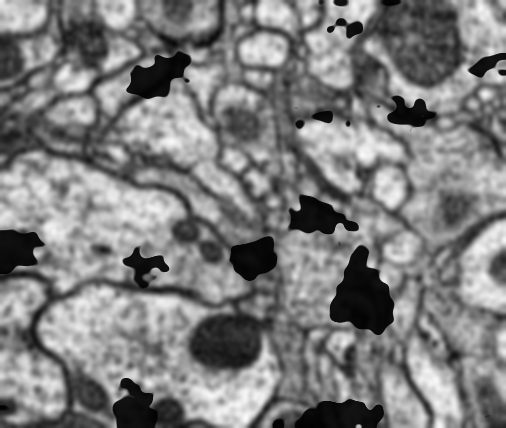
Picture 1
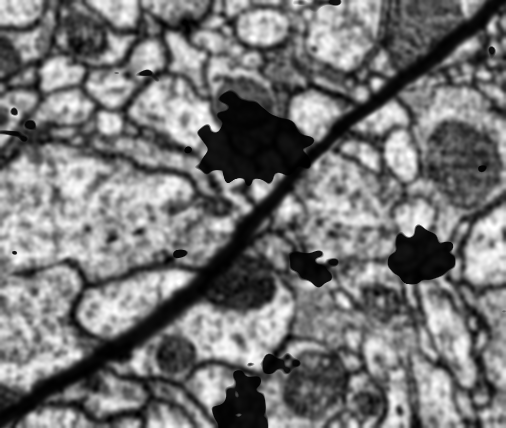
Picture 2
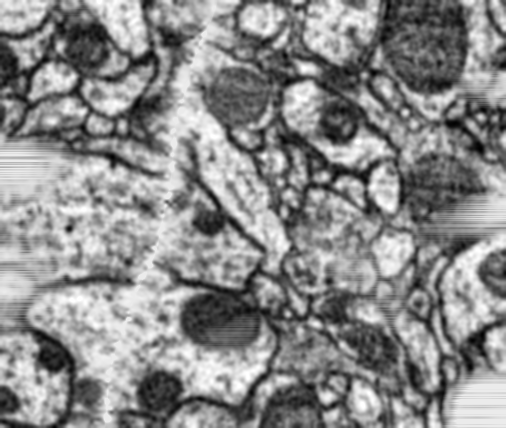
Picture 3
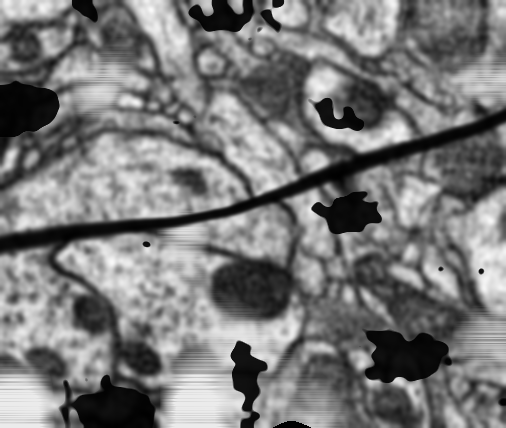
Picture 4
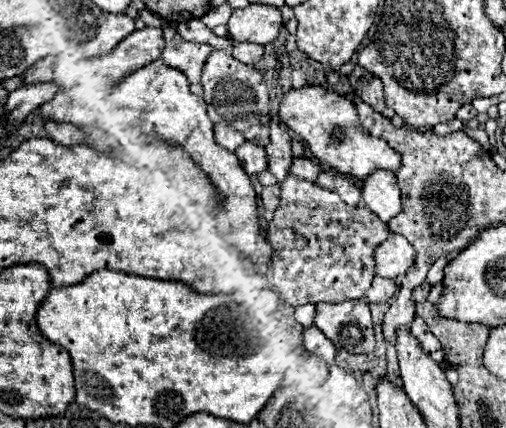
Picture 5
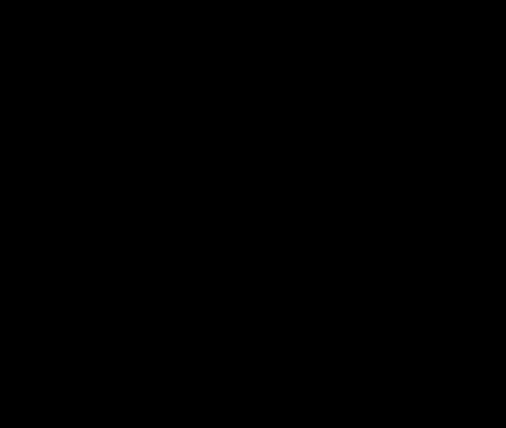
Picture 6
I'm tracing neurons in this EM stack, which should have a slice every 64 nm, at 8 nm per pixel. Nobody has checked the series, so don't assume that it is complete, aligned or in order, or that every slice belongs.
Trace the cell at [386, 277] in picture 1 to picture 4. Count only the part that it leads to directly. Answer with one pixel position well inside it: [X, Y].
[411, 256]

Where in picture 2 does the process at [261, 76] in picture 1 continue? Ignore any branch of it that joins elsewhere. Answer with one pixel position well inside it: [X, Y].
[254, 59]

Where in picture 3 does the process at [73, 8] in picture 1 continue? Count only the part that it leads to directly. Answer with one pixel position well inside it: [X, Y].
[80, 42]

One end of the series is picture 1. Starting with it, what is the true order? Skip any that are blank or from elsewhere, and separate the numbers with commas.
1, 5, 2, 3, 4

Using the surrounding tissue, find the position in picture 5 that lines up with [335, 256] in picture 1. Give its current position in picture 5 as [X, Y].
[327, 232]

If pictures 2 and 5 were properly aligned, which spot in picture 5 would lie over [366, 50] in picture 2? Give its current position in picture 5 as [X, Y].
[355, 47]

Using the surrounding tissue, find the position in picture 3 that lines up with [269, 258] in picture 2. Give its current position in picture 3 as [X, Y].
[257, 295]

